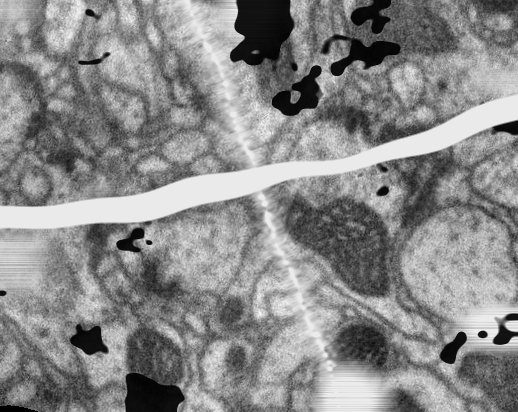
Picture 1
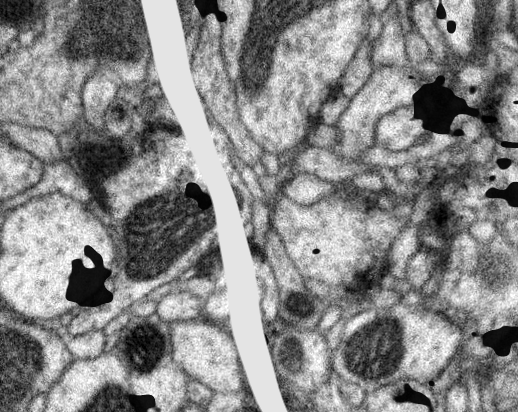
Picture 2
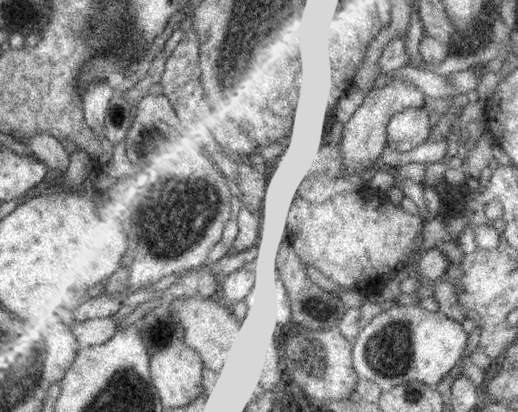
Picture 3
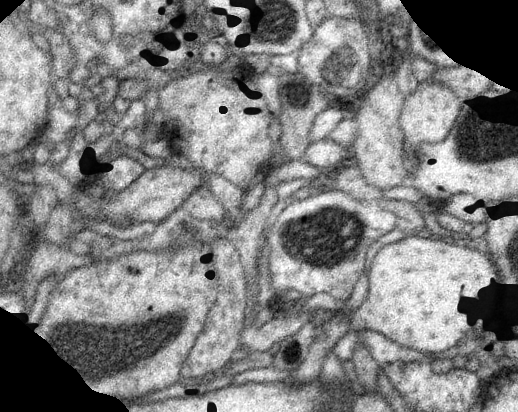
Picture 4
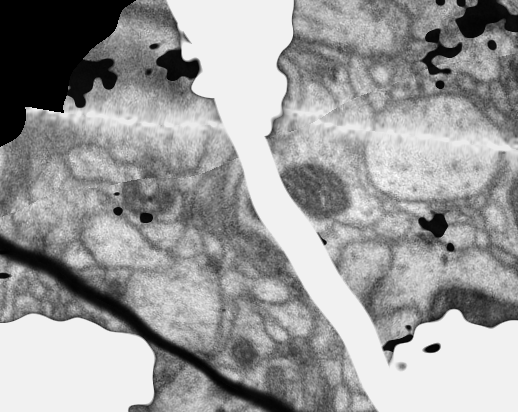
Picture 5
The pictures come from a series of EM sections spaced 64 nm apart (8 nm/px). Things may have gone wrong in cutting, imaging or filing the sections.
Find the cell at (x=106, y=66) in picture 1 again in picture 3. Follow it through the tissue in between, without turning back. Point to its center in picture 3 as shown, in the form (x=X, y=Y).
(x=363, y=139)

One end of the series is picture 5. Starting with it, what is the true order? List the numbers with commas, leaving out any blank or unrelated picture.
5, 4, 3, 2, 1

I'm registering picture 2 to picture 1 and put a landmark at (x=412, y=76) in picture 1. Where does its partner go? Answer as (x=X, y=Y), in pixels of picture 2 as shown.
(x=90, y=86)

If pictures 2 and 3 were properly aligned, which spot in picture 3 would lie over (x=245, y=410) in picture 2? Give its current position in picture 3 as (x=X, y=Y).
(x=286, y=403)

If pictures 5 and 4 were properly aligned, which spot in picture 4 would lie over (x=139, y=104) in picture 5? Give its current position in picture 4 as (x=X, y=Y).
(x=127, y=314)

